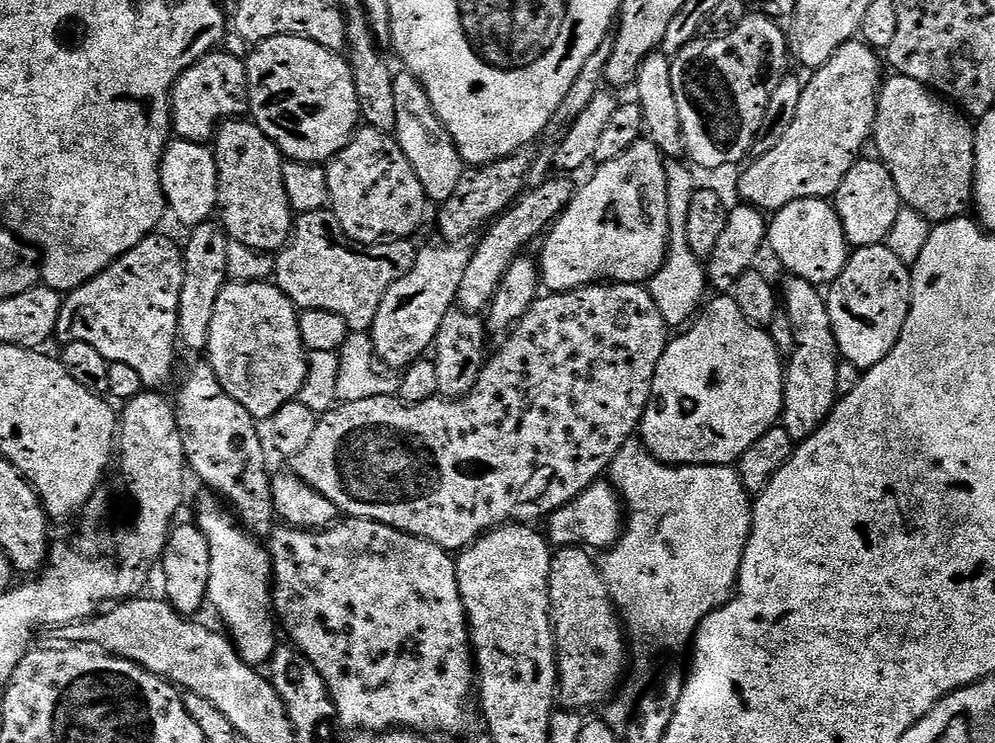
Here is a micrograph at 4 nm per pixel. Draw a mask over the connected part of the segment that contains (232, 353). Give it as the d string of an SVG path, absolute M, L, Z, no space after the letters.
M229 282L218 294L214 318L210 321L206 360L212 365L222 390L226 390L234 402L242 402L242 406L250 410L257 422L271 421L279 408L297 399L309 375L309 353L303 344L302 334L299 333L300 315L295 302L286 298L286 294L282 294L282 290L272 282Z

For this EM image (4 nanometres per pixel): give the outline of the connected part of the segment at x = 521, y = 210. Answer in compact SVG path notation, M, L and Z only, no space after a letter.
M560 174L542 182L542 186L528 188L524 195L507 212L496 217L487 231L475 241L477 244L472 248L470 266L466 266L466 274L462 274L462 283L458 285L456 304L460 310L473 314L487 313L506 270L510 270L513 262L528 250L532 240L539 241L551 229L572 201L574 184L572 188L568 179L567 175Z

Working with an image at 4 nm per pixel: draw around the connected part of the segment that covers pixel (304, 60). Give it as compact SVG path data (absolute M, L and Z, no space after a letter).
M275 36L266 42L255 45L252 49L252 55L248 57L246 63L248 66L248 111L251 119L280 147L281 152L288 160L324 164L332 157L337 156L352 141L352 135L357 132L358 125L361 123L360 99L358 98L358 90L354 86L352 65L341 53L326 50L326 46L318 46L318 42L307 40L301 36Z

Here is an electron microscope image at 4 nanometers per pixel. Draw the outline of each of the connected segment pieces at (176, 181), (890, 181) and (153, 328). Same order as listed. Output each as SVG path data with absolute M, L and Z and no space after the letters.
M173 139L164 150L160 163L160 185L164 191L166 208L185 224L185 229L197 228L213 219L218 202L218 170L216 153L208 144L195 144L189 140Z
M857 159L852 165L846 178L842 178L842 186L838 186L834 197L836 213L840 215L844 233L853 249L885 243L902 207L898 186L883 160L864 159Z
M153 234L148 236L142 242L138 242L138 246L134 246L134 250L130 250L126 254L122 254L122 258L114 261L106 270L102 270L90 282L86 282L81 288L76 288L73 292L64 296L64 305L62 306L62 314L58 318L58 326L56 327L55 339L61 345L70 342L90 342L90 346L94 346L94 350L98 350L98 354L102 354L102 358L106 358L109 362L117 364L118 362L126 362L126 366L130 366L133 370L138 370L139 376L142 378L145 389L160 390L165 386L164 383L172 376L172 371L176 368L176 348L178 349L178 337L180 327L178 326L178 302L182 294L182 282L184 281L184 254L179 243L175 244L168 236L160 236L161 234Z

